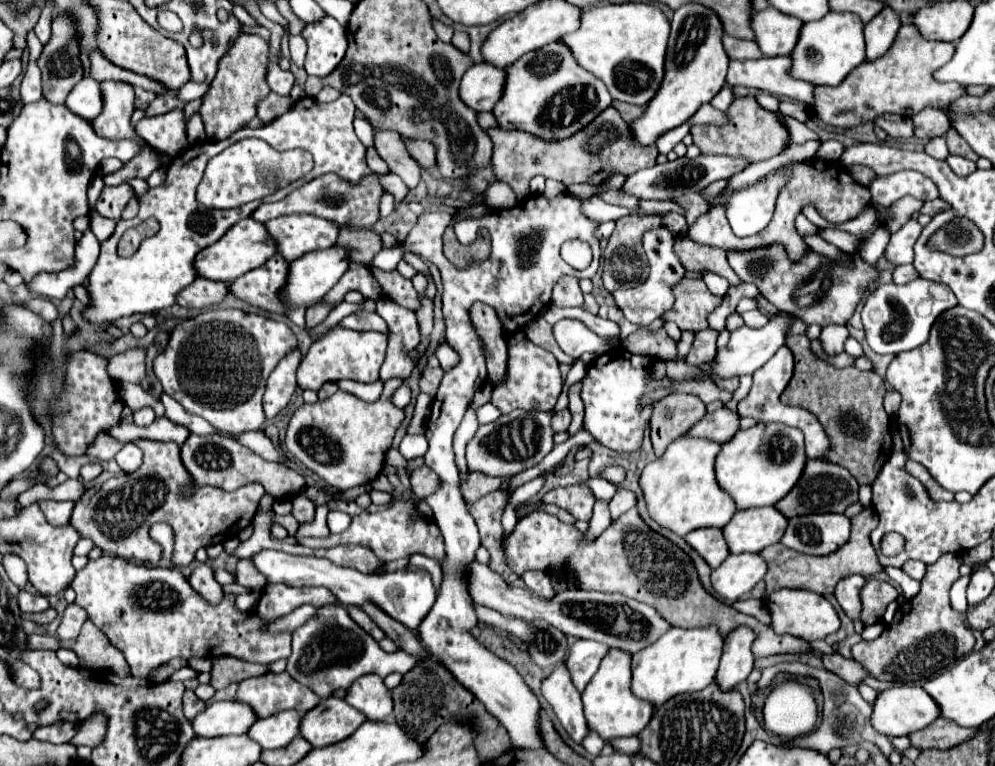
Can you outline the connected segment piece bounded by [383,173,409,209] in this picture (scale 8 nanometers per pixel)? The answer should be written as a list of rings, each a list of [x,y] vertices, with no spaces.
[[[387,173],[387,175],[383,177],[383,187],[385,187],[389,193],[393,193],[393,197],[395,197],[395,209],[399,207],[401,201],[405,201],[405,197],[407,197],[407,193],[409,193],[407,185],[405,185],[405,183],[401,181],[401,177],[395,175],[395,173]]]

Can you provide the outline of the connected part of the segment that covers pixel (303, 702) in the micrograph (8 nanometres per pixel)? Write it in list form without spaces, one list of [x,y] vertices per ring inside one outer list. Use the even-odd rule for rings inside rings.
[[[287,671],[241,681],[237,699],[251,705],[259,717],[269,717],[285,709],[295,709],[305,715],[319,703],[319,697],[305,685],[295,683]]]

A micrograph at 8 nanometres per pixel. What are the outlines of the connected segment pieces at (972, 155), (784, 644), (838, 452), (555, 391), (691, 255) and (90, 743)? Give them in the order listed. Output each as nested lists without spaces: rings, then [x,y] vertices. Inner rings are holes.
[[[949,129],[947,135],[945,135],[945,139],[947,139],[947,147],[949,147],[949,151],[951,151],[953,155],[967,157],[967,159],[971,159],[971,161],[977,161],[977,159],[979,159],[979,155],[969,149],[967,141],[963,141],[963,137],[961,137],[955,129]]]
[[[637,507],[611,521],[611,525],[593,541],[587,541],[575,525],[559,521],[555,515],[549,515],[545,511],[529,511],[517,521],[509,541],[503,545],[503,553],[507,565],[517,575],[535,569],[561,577],[563,571],[565,577],[579,581],[579,589],[623,593],[631,599],[655,607],[657,613],[673,627],[689,629],[717,625],[721,635],[727,635],[737,625],[747,625],[757,633],[757,641],[753,643],[755,657],[809,651],[807,641],[801,641],[793,635],[777,635],[771,627],[759,623],[755,617],[739,613],[735,607],[719,603],[719,599],[707,593],[699,581],[691,557],[685,555],[683,549],[667,537],[651,531],[639,517]],[[625,551],[635,551],[635,555],[631,559],[625,559]]]
[[[789,335],[785,345],[795,355],[795,373],[783,391],[781,401],[803,407],[819,419],[831,443],[831,449],[821,459],[843,465],[859,485],[873,485],[881,465],[893,449],[889,415],[883,409],[883,395],[887,391],[883,379],[875,371],[859,371],[855,367],[835,369],[833,365],[817,359],[811,351],[811,341],[805,335]],[[827,371],[837,371],[837,375]]]
[[[523,339],[519,347],[509,347],[509,359],[507,359],[507,381],[501,381],[493,387],[491,403],[503,411],[503,415],[511,413],[513,409],[523,411],[551,411],[557,403],[557,397],[561,393],[563,379],[559,373],[557,359],[543,351],[541,347],[533,345],[529,339]]]
[[[679,237],[675,241],[675,251],[679,253],[679,259],[687,271],[695,271],[699,275],[711,271],[719,277],[725,277],[731,287],[739,287],[743,281],[735,275],[735,271],[727,263],[727,255],[719,247],[699,245],[691,241],[689,237]]]
[[[93,713],[91,717],[87,717],[87,721],[81,723],[79,733],[71,739],[73,745],[87,745],[87,747],[95,747],[103,743],[103,737],[107,733],[107,715],[105,713]]]

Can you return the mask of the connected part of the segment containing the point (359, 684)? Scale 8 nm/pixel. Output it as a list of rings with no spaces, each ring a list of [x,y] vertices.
[[[363,675],[347,689],[345,701],[367,715],[371,721],[383,721],[393,711],[391,693],[377,675]]]

